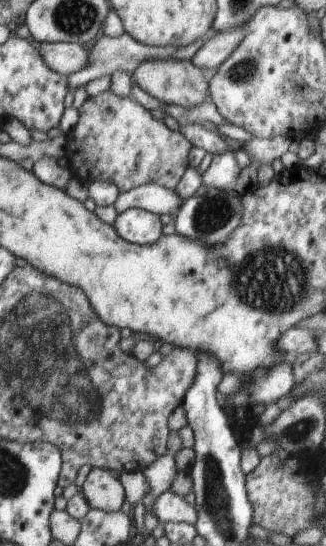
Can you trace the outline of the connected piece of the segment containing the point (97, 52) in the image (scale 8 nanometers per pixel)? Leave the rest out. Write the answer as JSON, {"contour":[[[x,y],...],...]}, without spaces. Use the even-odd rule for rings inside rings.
{"contour":[[[127,33],[120,35],[116,38],[107,37],[103,34],[97,38],[97,40],[90,45],[89,53],[89,63],[87,67],[71,73],[67,76],[67,85],[71,85],[71,93],[74,94],[80,87],[85,87],[87,83],[97,79],[98,77],[105,77],[107,74],[111,74],[115,71],[124,71],[132,75],[133,71],[139,67],[139,63],[143,61],[151,61],[151,59],[175,59],[175,60],[192,60],[197,51],[205,45],[206,38],[199,39],[191,45],[183,46],[179,49],[173,49],[169,47],[159,47],[159,46],[148,46],[135,41]]]}

